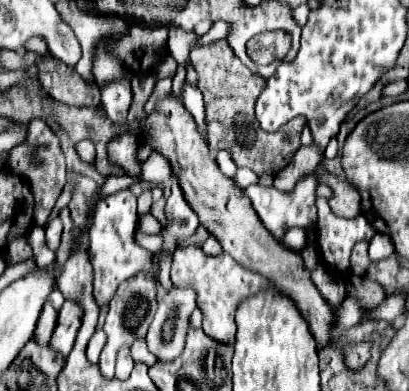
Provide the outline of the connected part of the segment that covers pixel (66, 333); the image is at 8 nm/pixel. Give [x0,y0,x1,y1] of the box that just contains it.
[49,300,83,356]

